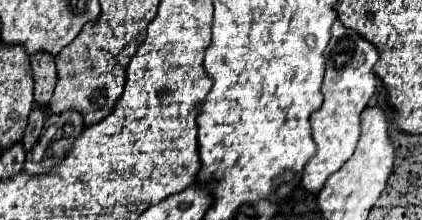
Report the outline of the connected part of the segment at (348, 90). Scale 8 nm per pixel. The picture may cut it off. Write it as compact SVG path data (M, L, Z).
M339 19L333 23L331 41L325 49L325 61L327 71L321 87L325 101L321 109L311 115L311 131L317 153L313 155L313 159L307 161L303 171L303 187L311 193L319 193L329 175L341 169L341 165L353 155L361 135L361 111L367 107L377 87L377 75L373 71L373 65L377 61L377 49L357 31L343 27Z

